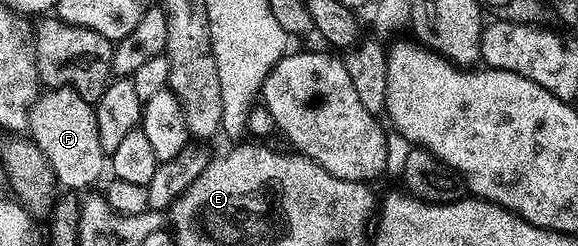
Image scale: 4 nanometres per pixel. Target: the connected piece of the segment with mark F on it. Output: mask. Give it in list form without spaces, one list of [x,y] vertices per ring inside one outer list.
[[[67,85],[48,88],[40,92],[27,112],[30,140],[43,152],[49,167],[53,167],[55,180],[67,189],[87,191],[102,173],[105,173],[105,154],[97,139],[95,106]]]

